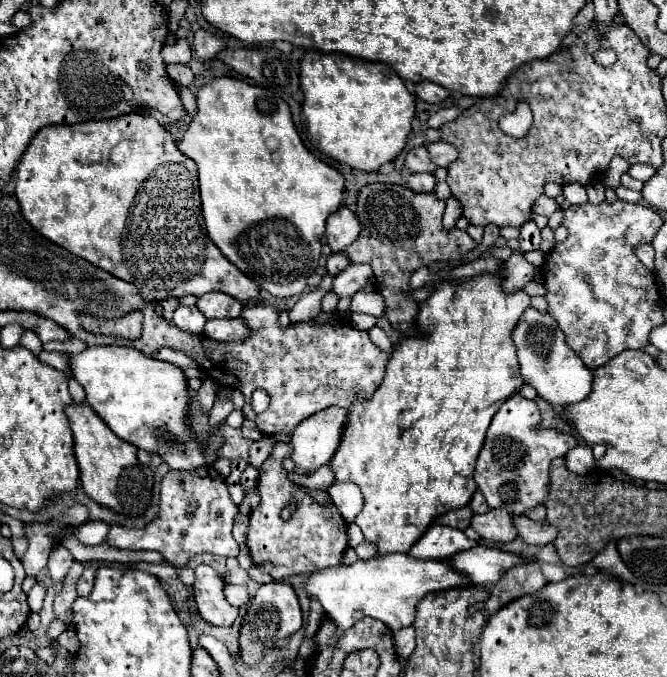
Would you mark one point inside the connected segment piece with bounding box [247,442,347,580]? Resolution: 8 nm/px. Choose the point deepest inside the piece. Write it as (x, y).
(316, 536)

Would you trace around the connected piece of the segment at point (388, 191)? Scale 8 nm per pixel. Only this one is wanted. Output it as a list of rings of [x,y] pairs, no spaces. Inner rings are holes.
[[[367,184],[359,192],[355,214],[361,222],[361,234],[343,252],[351,264],[369,264],[373,268],[375,286],[379,290],[389,288],[391,300],[385,300],[385,316],[399,332],[415,332],[413,324],[417,316],[417,302],[409,298],[411,272],[435,260],[459,262],[463,254],[477,246],[475,240],[463,230],[453,228],[445,232],[441,226],[443,212],[445,202],[435,198],[435,194],[417,194],[399,184]]]

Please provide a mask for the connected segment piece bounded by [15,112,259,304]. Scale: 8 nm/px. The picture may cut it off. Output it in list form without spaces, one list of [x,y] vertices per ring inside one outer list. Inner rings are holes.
[[[131,112],[117,116],[115,120],[89,120],[71,126],[57,124],[41,128],[23,152],[23,160],[19,160],[15,172],[15,196],[23,216],[39,234],[105,272],[135,284],[147,302],[189,294],[203,296],[211,290],[229,294],[241,304],[259,300],[259,286],[243,276],[243,272],[235,268],[207,236],[201,216],[197,164],[177,148],[173,136],[153,116]],[[129,212],[131,264],[123,264],[121,236]]]

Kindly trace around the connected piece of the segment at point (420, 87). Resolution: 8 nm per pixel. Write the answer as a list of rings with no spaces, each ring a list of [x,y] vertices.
[[[419,82],[415,84],[415,96],[419,96],[421,100],[425,102],[443,102],[445,98],[449,98],[449,90],[441,88],[439,84],[433,84],[433,82]]]

